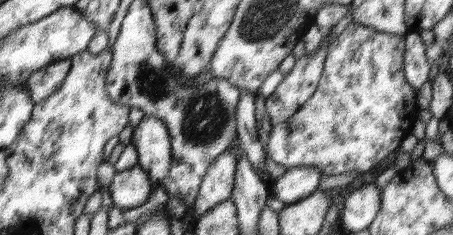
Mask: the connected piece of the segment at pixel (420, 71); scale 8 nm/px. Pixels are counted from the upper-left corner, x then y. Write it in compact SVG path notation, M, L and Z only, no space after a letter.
M419 34L405 36L404 76L406 82L414 89L420 89L428 81L431 66L426 57L426 46Z

